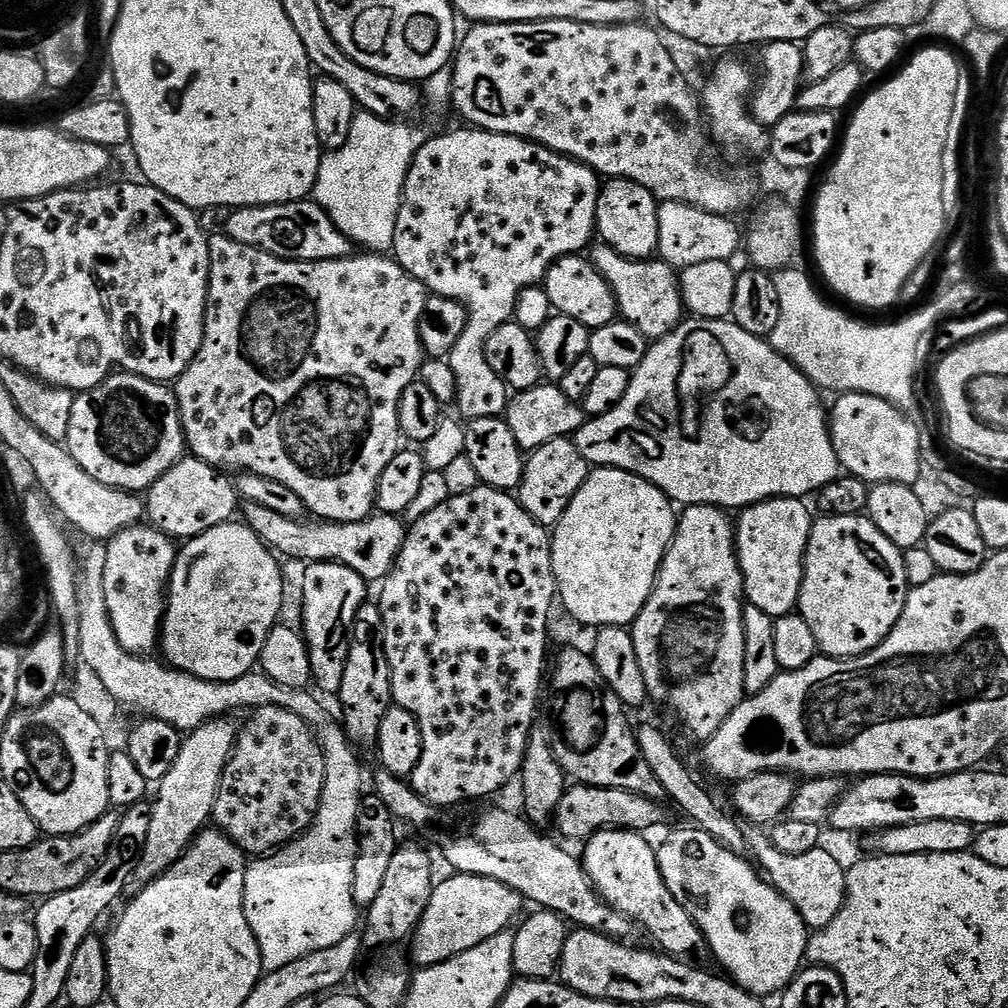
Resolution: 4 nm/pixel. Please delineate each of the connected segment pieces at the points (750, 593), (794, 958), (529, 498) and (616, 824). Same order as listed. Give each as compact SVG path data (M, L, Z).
M785 498L783 500L764 500L739 513L740 521L734 524L736 533L736 556L740 560L740 573L744 579L744 595L747 603L766 610L772 617L791 616L800 603L800 587L804 581L804 555L808 549L810 530L814 516L808 513L803 499Z
M688 828L672 833L657 849L659 870L667 889L700 927L711 946L713 959L718 964L720 962L729 979L761 998L781 993L799 975L807 957L808 925L794 910L793 904L772 887L747 859L726 850L704 831Z
M563 436L554 438L554 442L546 442L546 446L538 446L532 452L527 453L524 462L524 473L520 479L518 499L521 506L544 528L555 529L556 524L566 514L566 506L578 494L578 490L586 482L590 471L590 465L582 454L578 454L578 446L575 439Z
M572 786L565 791L562 802L556 811L554 828L557 828L563 839L587 842L596 832L605 828L625 828L627 832L647 833L647 828L656 828L664 820L664 812L657 801L642 798L636 792L627 792L617 788L590 788Z

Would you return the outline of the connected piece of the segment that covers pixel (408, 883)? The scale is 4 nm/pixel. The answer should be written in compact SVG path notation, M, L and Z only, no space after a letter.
M401 843L394 858L390 858L390 867L386 869L386 878L382 882L382 891L378 898L366 909L368 933L362 940L368 944L400 944L411 941L416 927L420 925L426 906L430 906L434 879L432 880L432 856L416 844Z

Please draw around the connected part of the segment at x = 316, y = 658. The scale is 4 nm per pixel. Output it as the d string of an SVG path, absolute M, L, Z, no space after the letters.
M312 562L304 572L304 628L302 635L308 644L310 666L315 687L321 693L339 693L342 674L352 641L350 633L358 610L369 599L369 585L350 566L331 562Z

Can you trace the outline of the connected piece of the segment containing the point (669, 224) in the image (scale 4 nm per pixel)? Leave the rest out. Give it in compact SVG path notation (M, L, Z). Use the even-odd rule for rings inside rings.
M665 200L659 203L657 255L681 272L703 262L731 261L742 246L742 230L731 217L712 215L692 204Z

